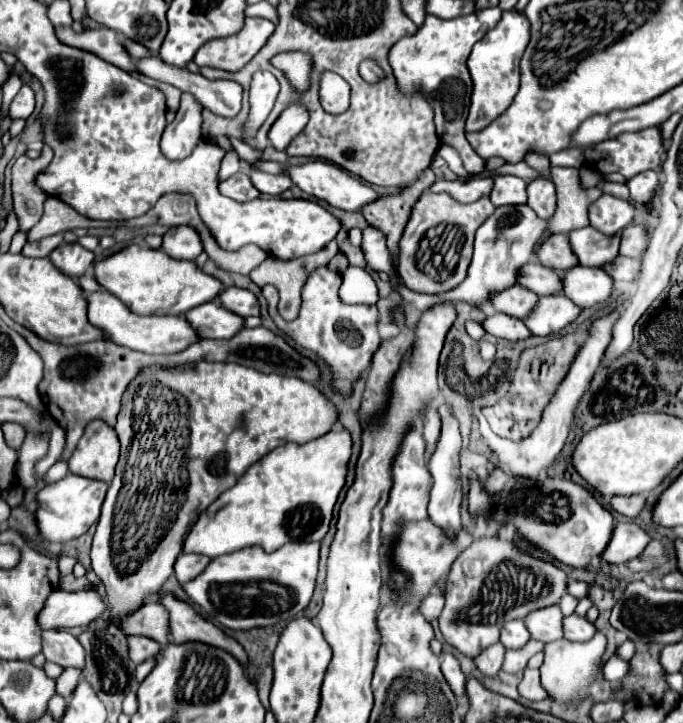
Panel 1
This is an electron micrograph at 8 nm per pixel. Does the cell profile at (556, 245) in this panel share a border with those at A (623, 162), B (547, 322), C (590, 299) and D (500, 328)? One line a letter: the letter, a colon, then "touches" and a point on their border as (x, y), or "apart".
A: apart
B: apart
C: touches (567, 269)
D: apart

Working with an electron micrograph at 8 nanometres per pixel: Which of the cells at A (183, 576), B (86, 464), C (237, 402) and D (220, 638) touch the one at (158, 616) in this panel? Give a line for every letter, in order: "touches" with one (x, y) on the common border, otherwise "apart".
A: apart
B: apart
C: touches (139, 608)
D: touches (168, 617)

